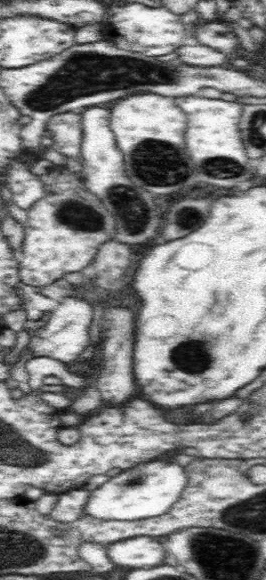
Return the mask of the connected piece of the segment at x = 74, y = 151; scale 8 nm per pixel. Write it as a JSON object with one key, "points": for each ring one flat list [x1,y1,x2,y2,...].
{"points":[[77,111,51,117,47,128,53,130,53,151,67,159,81,158,83,128,82,117]]}

